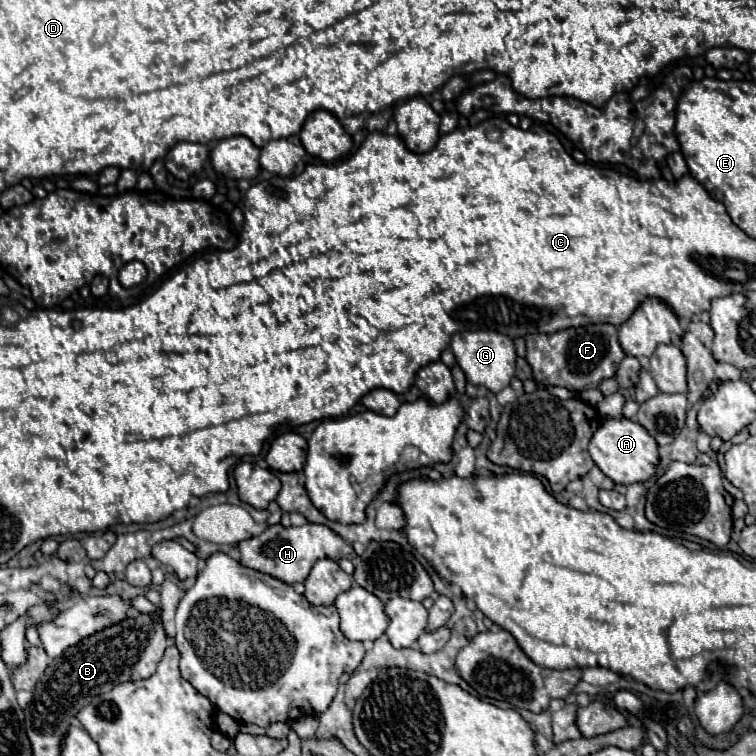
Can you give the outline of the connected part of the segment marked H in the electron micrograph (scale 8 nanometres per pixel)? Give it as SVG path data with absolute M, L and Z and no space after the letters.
M316 523L302 525L302 527L270 525L258 537L252 537L240 543L238 551L240 551L240 565L272 575L274 579L286 581L288 585L298 583L298 581L302 583L308 577L310 567L316 559L326 557L326 559L338 561L342 557L350 557L350 559L356 557L354 549L340 535L330 531L326 525L316 525Z

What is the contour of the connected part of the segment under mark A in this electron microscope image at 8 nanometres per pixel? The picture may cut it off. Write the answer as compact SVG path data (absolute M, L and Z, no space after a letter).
M614 417L606 419L596 433L590 439L588 451L594 459L594 463L602 469L604 475L608 475L614 483L630 485L636 481L646 481L654 475L658 465L658 445L652 439L652 435L642 427L640 423L626 419L626 417Z

